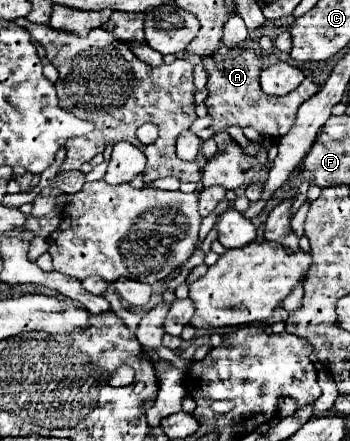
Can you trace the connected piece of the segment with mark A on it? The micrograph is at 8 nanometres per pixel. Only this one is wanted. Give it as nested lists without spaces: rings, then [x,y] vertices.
[[[221,46],[217,50],[215,56],[207,56],[203,58],[203,66],[209,72],[209,98],[205,100],[209,116],[213,118],[211,128],[215,132],[223,132],[227,126],[253,126],[257,132],[267,132],[271,138],[279,138],[285,136],[289,132],[289,128],[295,122],[297,116],[297,108],[311,98],[313,94],[317,94],[321,90],[321,86],[313,80],[313,78],[305,78],[301,82],[299,88],[295,88],[293,92],[289,92],[287,96],[267,96],[261,86],[259,86],[259,74],[263,68],[263,58],[259,54],[255,54],[253,50],[245,50],[245,48],[225,48]]]

